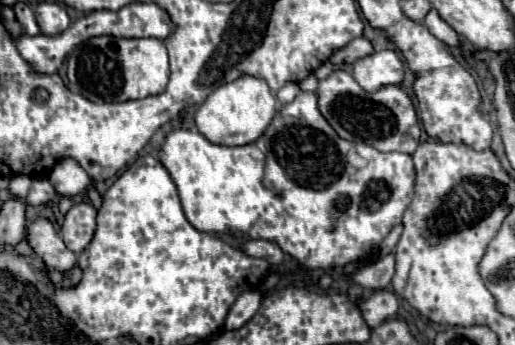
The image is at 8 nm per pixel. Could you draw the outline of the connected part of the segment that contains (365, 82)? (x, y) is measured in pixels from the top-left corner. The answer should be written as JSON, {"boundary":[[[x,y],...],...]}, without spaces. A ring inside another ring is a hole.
{"boundary":[[[376,51],[354,63],[354,79],[370,93],[386,85],[400,85],[404,81],[404,57],[398,51]]]}

